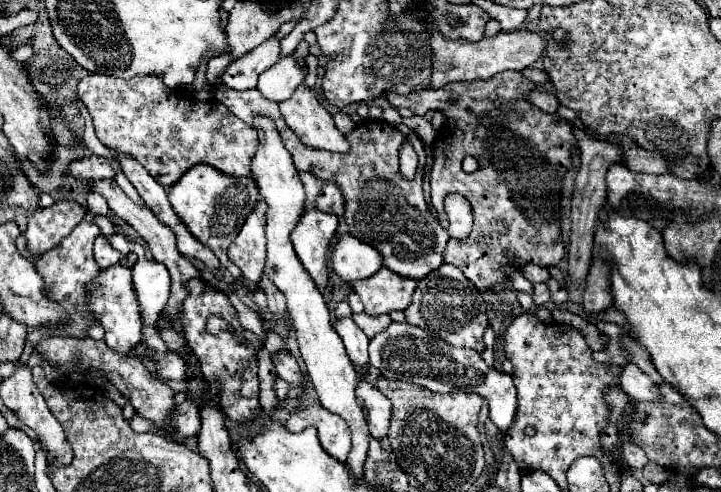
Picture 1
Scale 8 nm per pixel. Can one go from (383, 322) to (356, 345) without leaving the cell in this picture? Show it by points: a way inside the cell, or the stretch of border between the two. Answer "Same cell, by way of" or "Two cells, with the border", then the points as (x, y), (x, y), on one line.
Two cells, with the border (352, 317), (353, 321), (361, 328), (361, 331), (365, 332), (365, 335), (370, 340)

